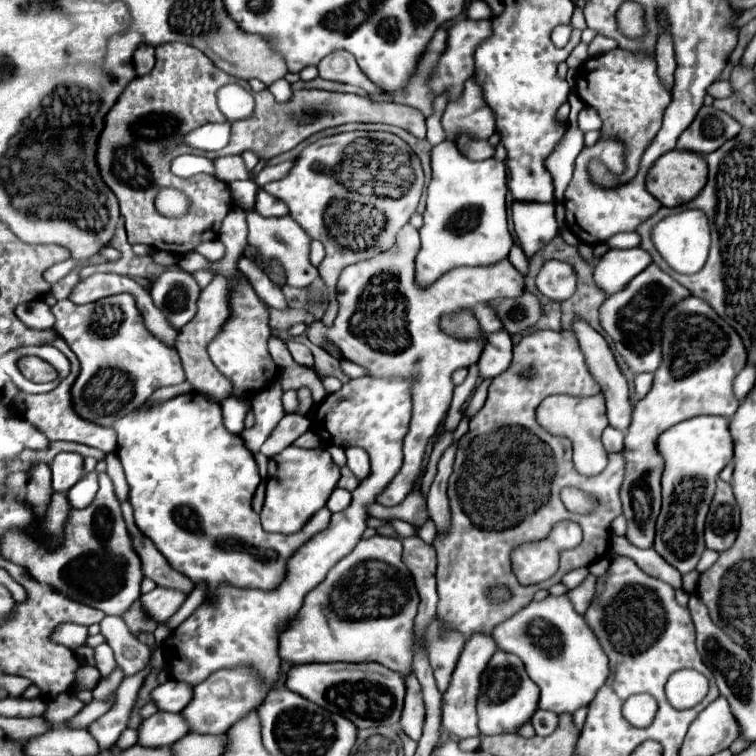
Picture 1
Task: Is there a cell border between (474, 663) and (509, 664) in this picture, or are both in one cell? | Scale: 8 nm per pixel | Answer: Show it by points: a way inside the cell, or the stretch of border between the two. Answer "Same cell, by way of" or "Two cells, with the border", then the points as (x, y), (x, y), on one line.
Two cells, with the border (481, 735), (480, 728), (478, 727), (479, 717), (477, 712), (478, 697), (481, 693), (481, 676), (489, 665), (494, 653), (499, 650)

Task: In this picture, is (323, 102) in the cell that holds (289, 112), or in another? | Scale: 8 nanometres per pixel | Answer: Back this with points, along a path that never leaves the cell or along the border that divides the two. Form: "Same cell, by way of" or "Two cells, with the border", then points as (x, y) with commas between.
Same cell, by way of (306, 104)

